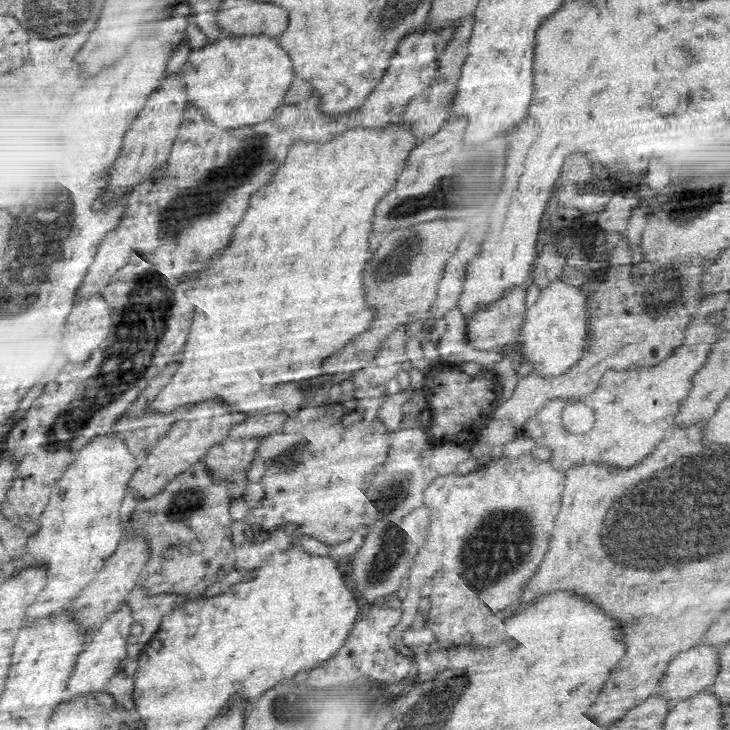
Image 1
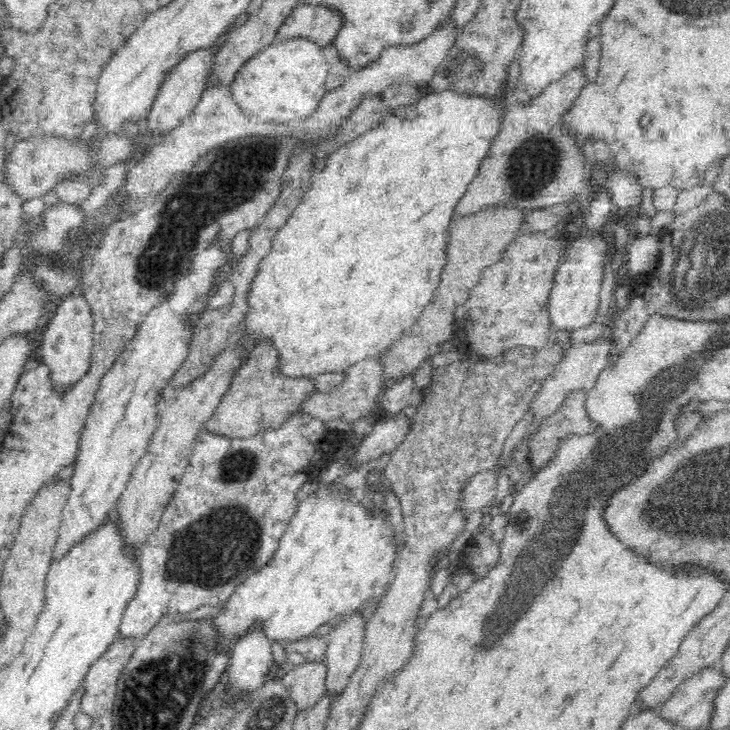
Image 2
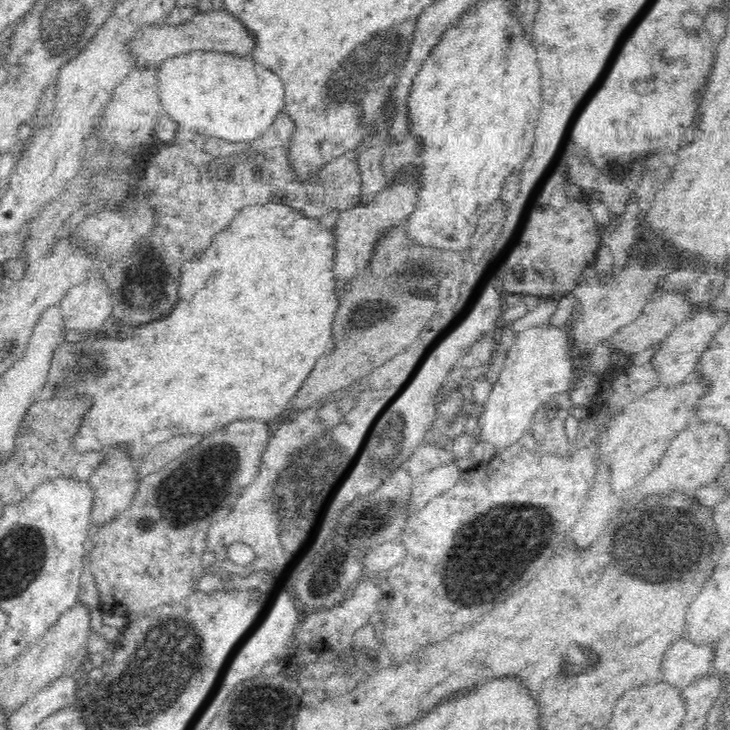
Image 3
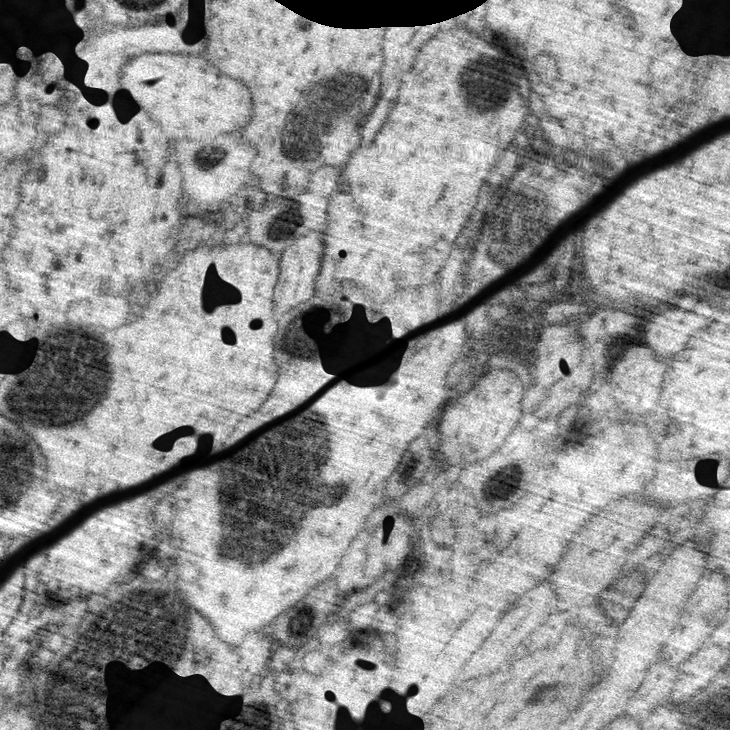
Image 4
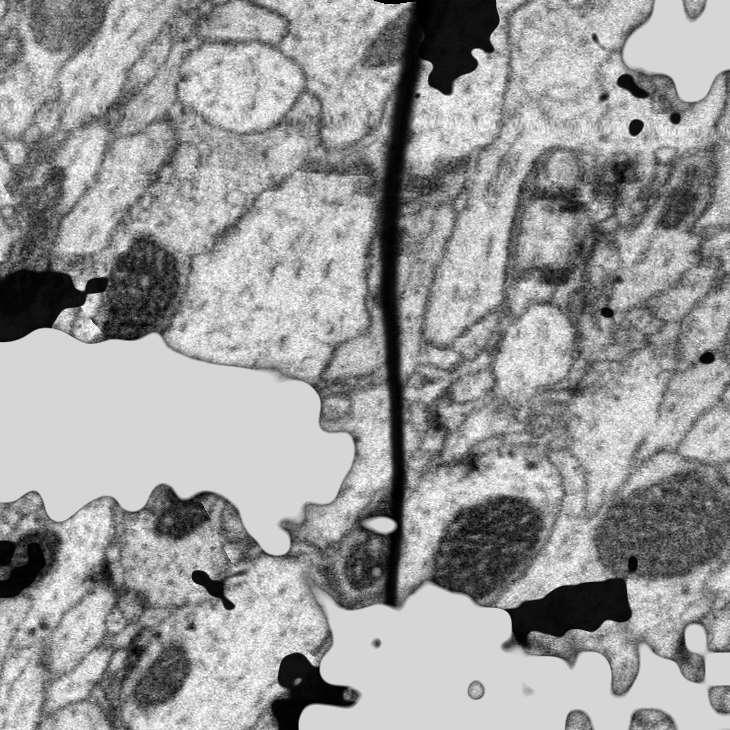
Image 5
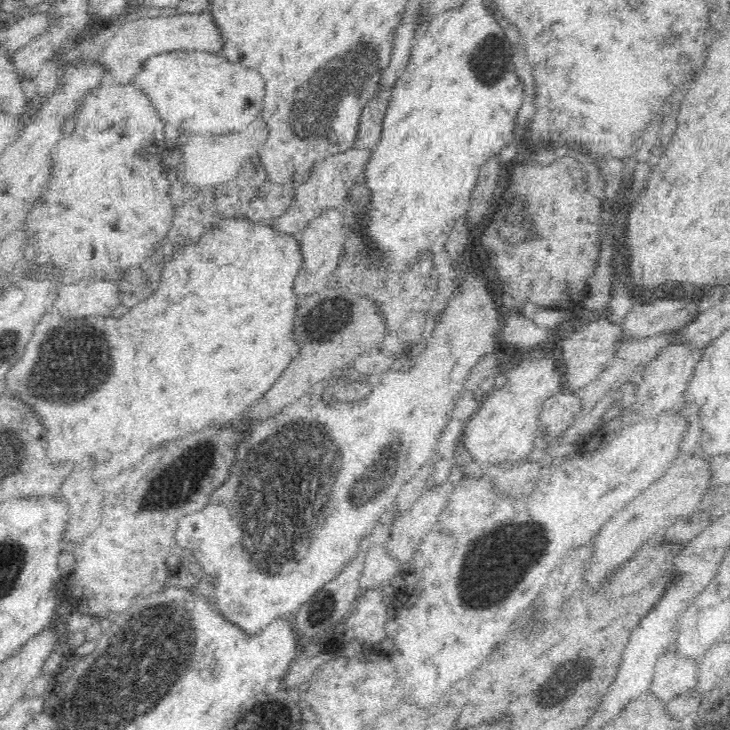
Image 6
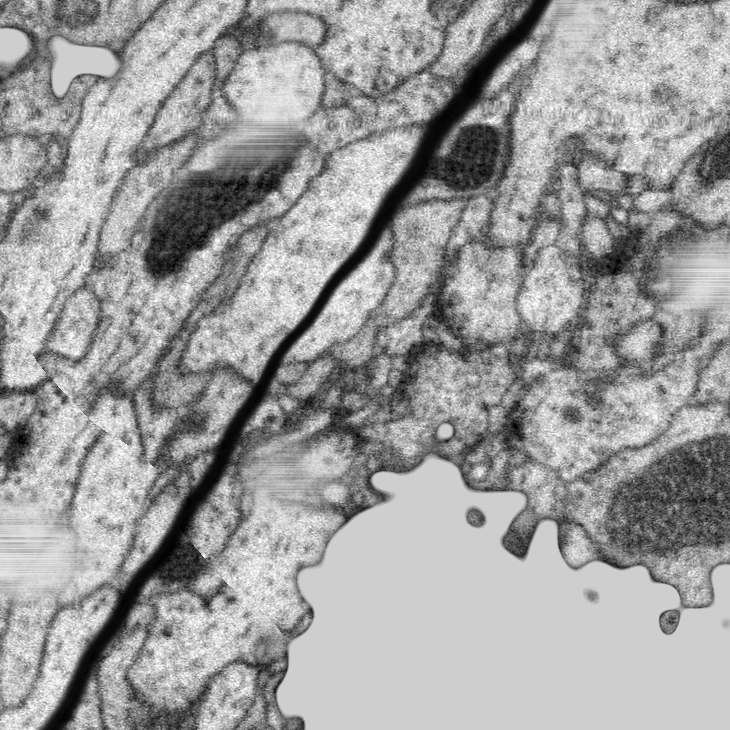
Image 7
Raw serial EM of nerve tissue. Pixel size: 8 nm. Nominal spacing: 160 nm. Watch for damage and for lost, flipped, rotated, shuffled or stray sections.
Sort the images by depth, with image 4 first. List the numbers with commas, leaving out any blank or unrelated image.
4, 6, 3, 5, 1, 7, 2

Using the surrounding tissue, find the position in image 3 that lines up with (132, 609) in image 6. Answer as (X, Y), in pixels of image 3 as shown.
(142, 615)

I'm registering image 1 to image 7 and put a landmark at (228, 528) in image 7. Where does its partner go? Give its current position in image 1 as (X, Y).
(263, 559)

